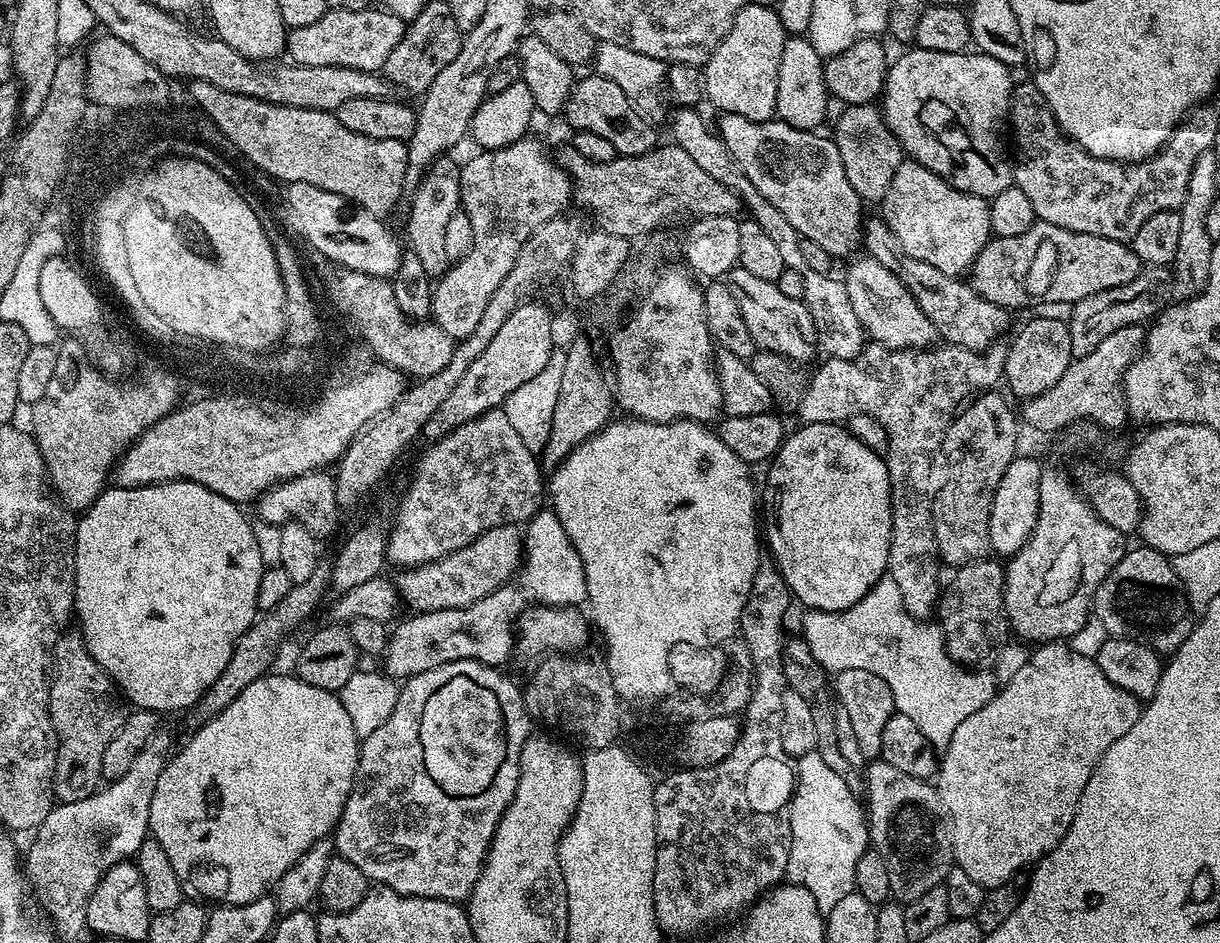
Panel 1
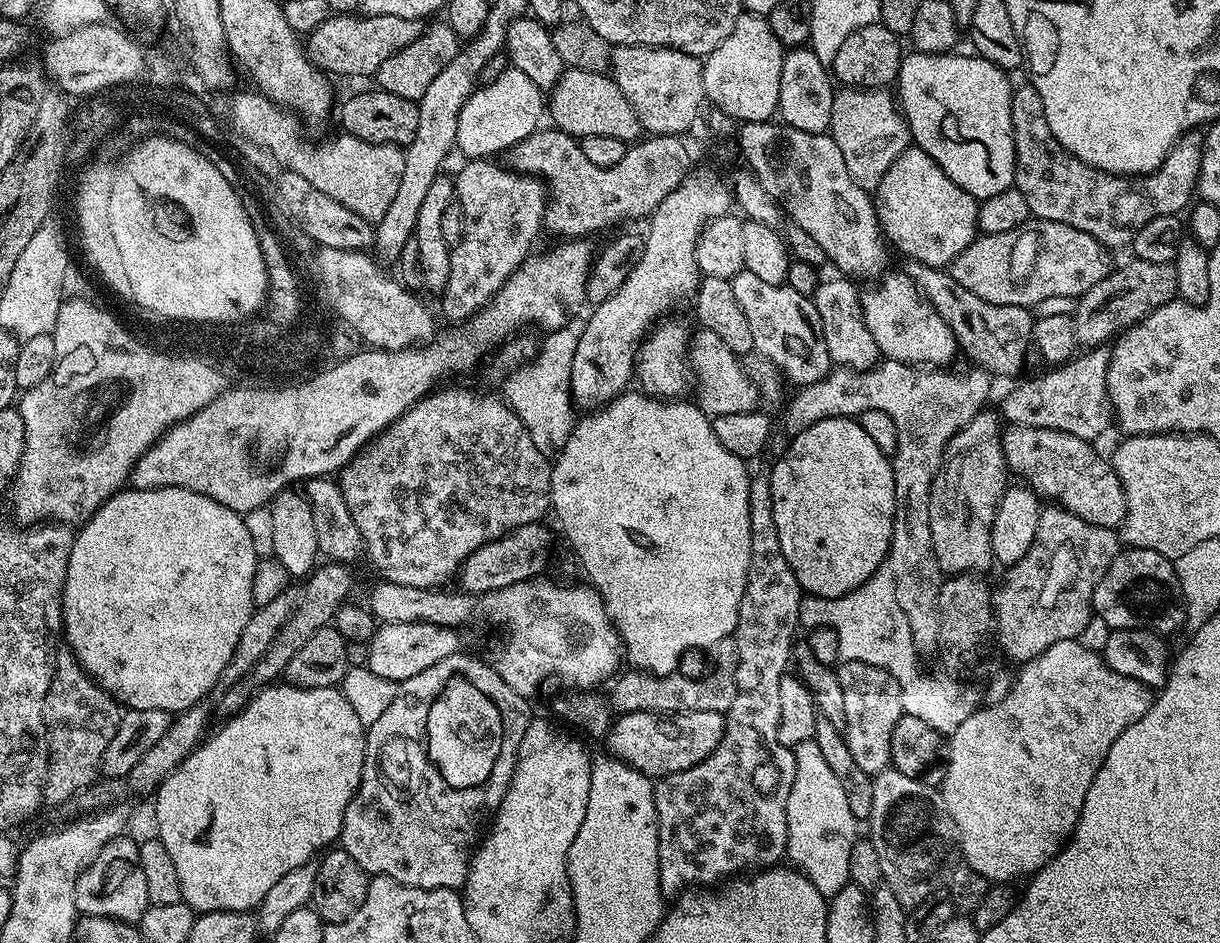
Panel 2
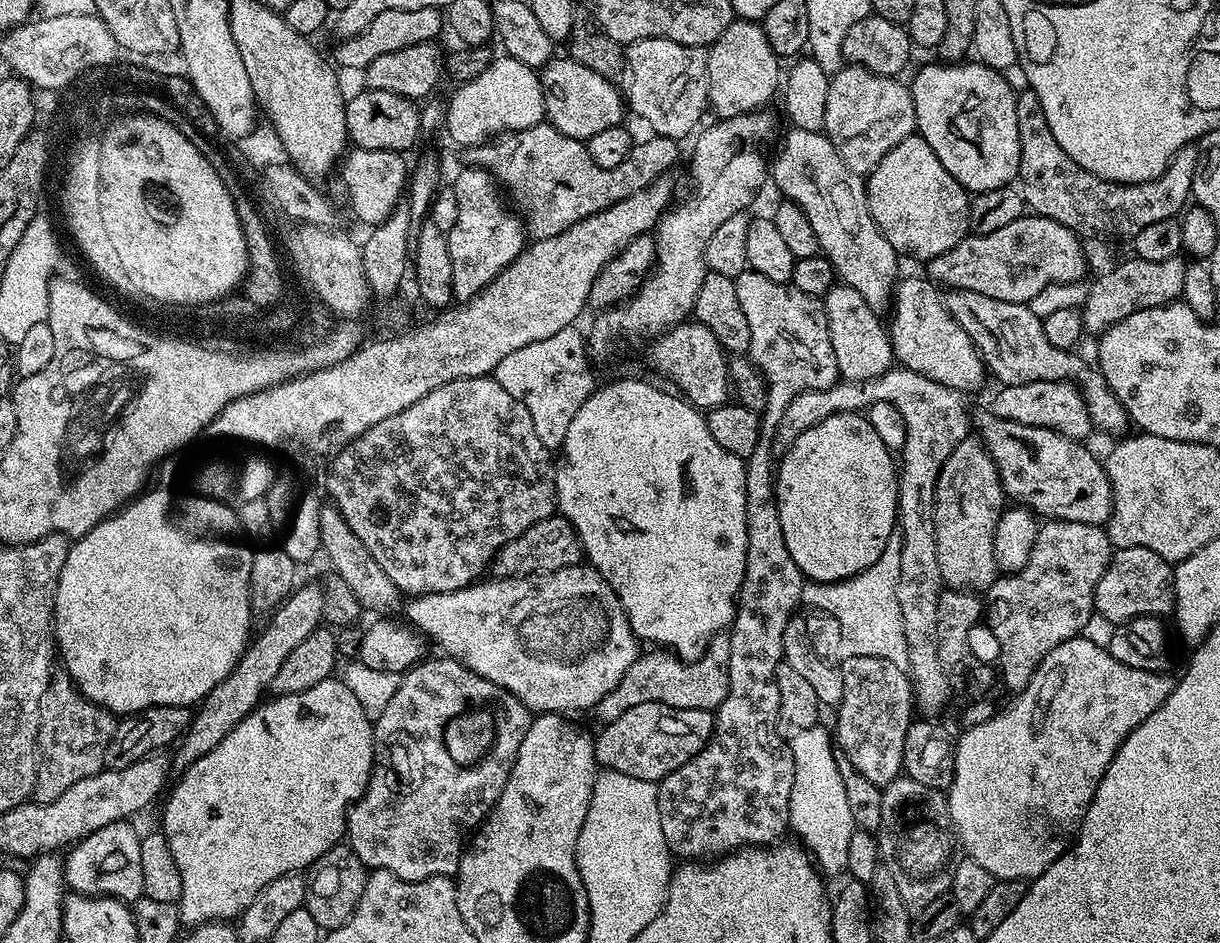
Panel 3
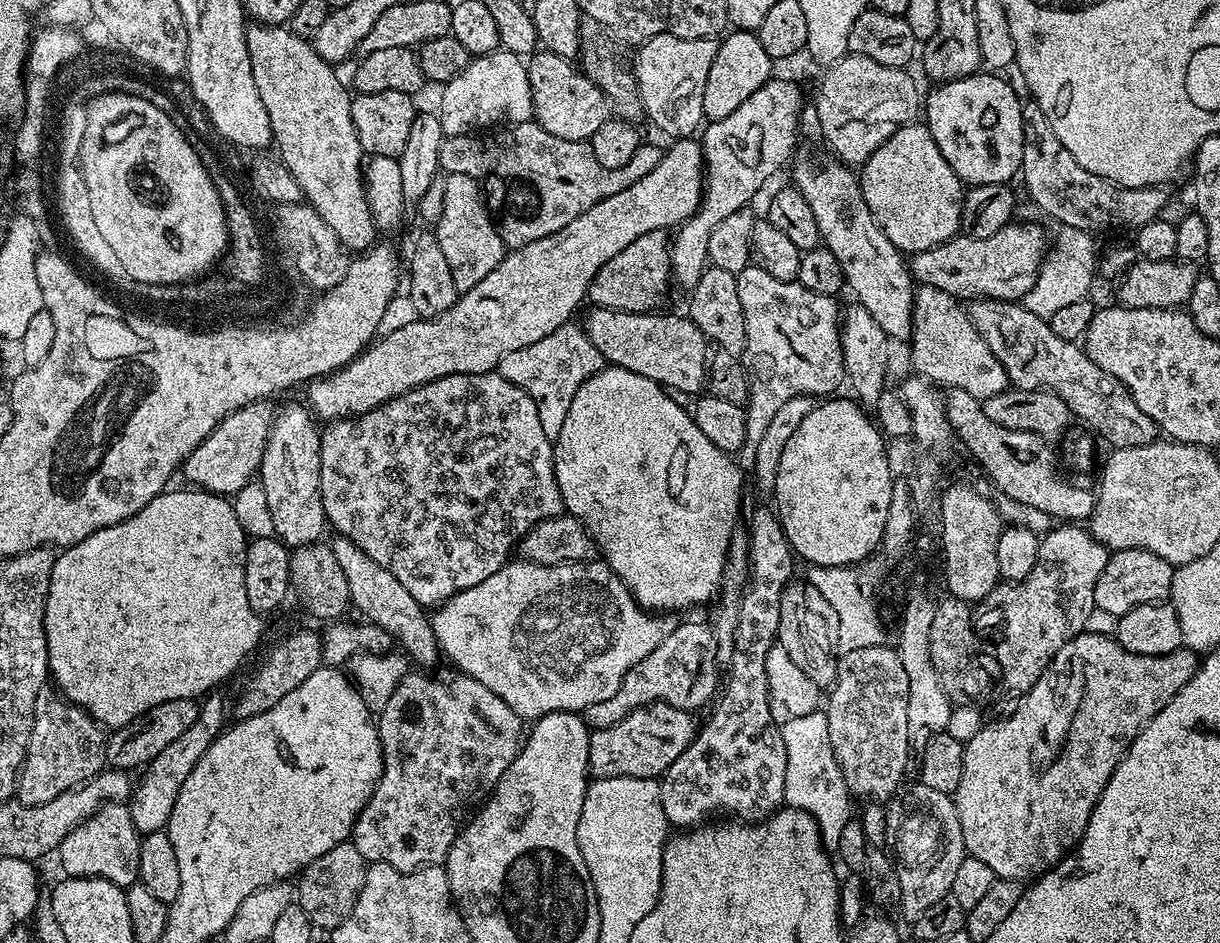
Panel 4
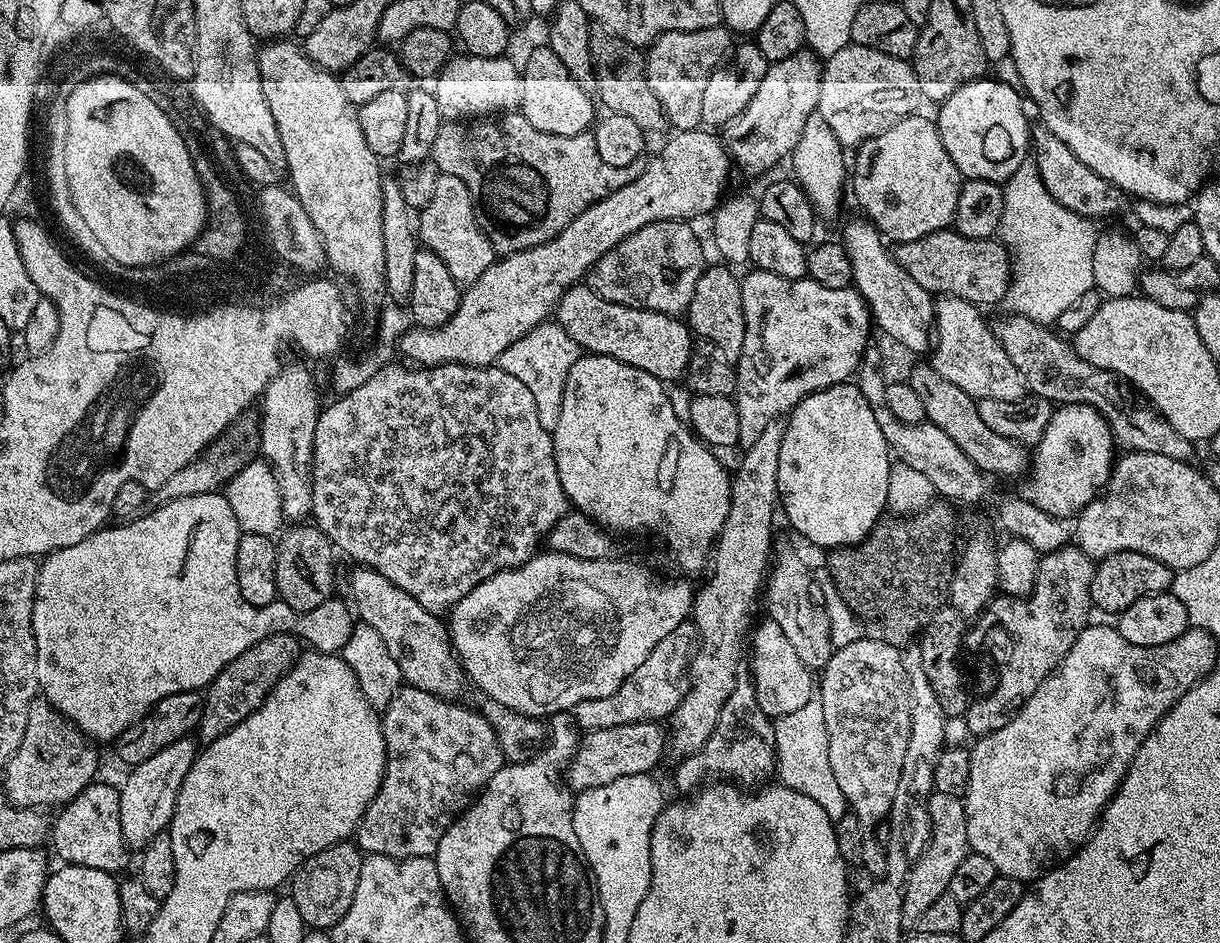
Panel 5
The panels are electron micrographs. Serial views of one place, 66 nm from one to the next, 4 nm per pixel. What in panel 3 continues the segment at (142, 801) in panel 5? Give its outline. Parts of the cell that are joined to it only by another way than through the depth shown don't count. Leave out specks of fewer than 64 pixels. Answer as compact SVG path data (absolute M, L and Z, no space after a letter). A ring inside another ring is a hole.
M301 583L292 595L271 613L267 619L268 626L260 633L255 633L254 639L245 648L234 670L230 670L230 674L222 678L222 682L218 682L218 686L214 686L214 690L210 690L210 694L200 701L187 732L175 745L174 764L176 768L178 766L177 769L189 768L195 760L210 754L210 750L214 750L214 746L218 746L218 742L222 742L222 738L226 738L226 734L230 734L230 730L238 726L238 722L242 722L250 713L256 711L262 700L260 695L271 689L278 670L282 670L282 662L286 662L286 658L294 654L294 649L301 642L306 642L306 638L310 638L310 634L314 634L316 628L321 627L324 620L325 589L316 584L303 584Z

